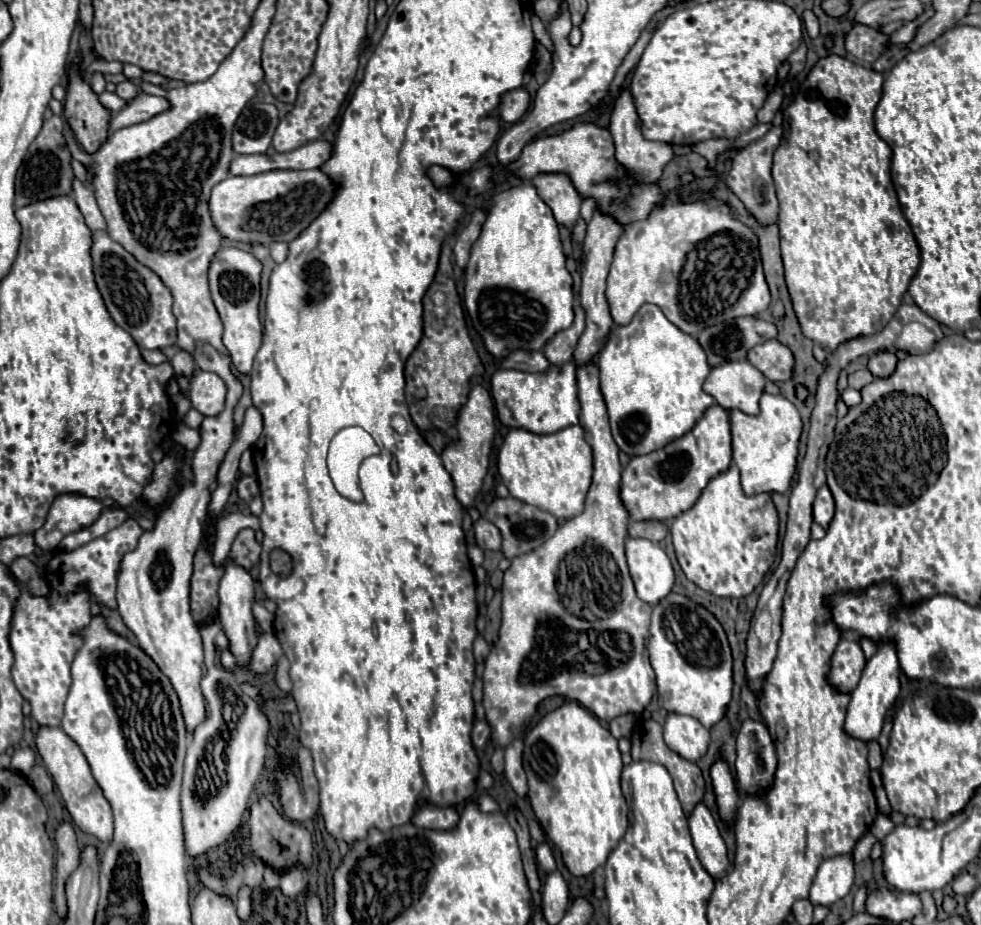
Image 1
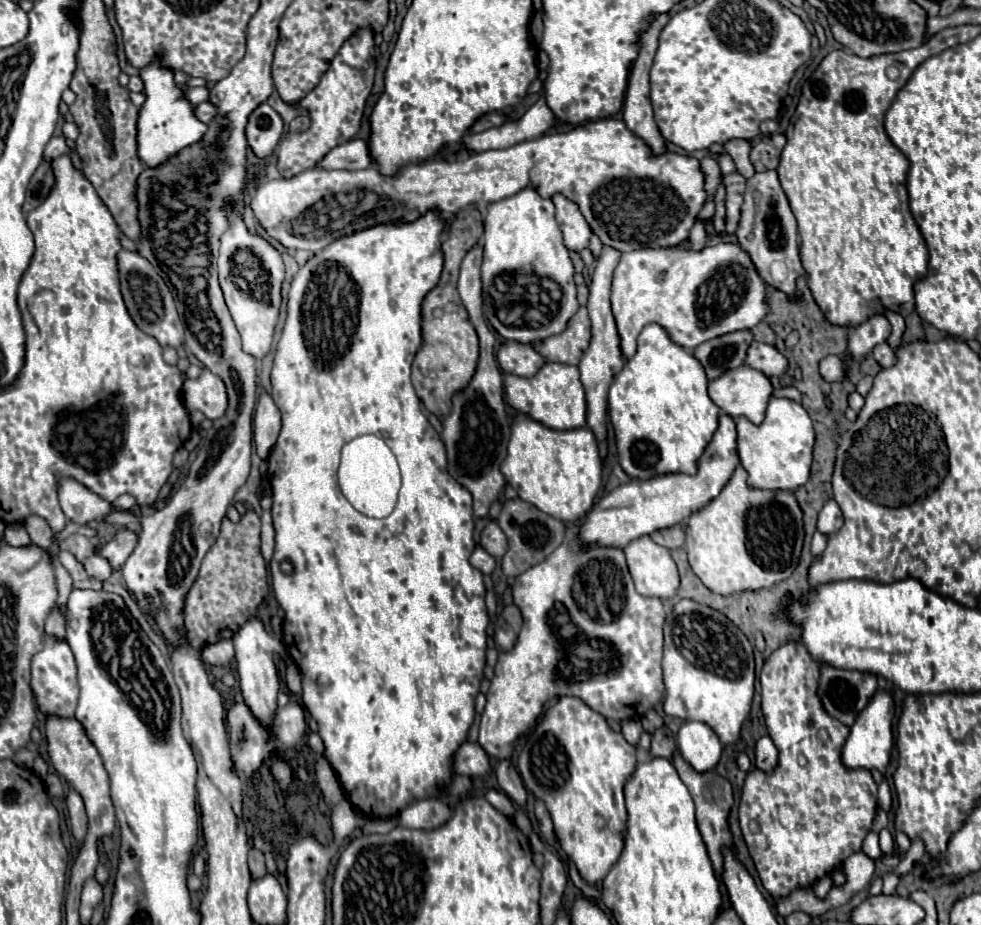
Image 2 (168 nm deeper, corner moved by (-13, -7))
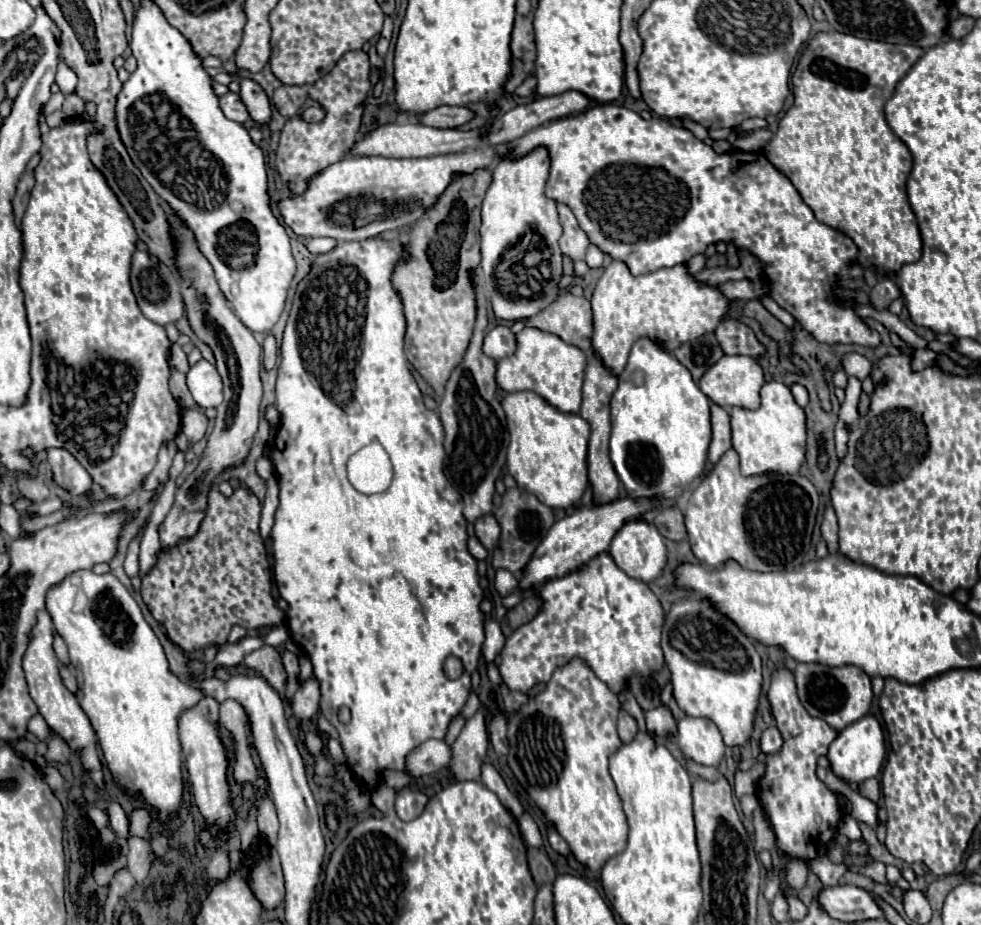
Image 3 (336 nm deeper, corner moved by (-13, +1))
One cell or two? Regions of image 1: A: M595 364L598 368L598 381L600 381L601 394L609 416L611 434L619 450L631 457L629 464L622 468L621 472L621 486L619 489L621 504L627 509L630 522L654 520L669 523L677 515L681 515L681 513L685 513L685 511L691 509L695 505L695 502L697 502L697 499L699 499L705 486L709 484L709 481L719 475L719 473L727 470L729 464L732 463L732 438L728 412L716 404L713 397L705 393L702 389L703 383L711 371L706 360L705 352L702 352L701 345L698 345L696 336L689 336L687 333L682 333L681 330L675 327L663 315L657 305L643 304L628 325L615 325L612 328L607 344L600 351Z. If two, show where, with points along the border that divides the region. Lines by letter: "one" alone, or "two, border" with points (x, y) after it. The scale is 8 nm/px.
A: two, border (714, 404), (680, 437), (675, 438), (656, 450), (631, 458)

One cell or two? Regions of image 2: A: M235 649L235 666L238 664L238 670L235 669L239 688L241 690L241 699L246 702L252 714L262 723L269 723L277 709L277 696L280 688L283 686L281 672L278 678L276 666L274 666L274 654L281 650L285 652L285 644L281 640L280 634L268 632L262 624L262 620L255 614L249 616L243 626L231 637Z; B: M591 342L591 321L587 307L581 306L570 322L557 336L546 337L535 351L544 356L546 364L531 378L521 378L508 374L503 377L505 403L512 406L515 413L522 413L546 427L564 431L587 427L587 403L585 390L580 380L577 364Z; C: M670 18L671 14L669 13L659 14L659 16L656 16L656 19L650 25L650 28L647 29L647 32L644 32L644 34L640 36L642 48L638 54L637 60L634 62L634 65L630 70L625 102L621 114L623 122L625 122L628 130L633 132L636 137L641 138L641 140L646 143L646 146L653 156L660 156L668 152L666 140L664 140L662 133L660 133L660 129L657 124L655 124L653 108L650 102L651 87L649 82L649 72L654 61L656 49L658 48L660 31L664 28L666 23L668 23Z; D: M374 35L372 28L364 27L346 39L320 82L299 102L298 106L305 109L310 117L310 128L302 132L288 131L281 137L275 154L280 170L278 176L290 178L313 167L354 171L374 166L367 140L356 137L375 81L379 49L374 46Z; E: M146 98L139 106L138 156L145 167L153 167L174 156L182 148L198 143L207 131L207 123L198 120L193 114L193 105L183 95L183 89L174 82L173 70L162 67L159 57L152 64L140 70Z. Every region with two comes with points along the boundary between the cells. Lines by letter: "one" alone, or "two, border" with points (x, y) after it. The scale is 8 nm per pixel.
A: one
B: two, border (546, 361), (561, 363), (576, 365)
C: one
D: two, border (355, 137), (333, 147), (315, 166)
E: one

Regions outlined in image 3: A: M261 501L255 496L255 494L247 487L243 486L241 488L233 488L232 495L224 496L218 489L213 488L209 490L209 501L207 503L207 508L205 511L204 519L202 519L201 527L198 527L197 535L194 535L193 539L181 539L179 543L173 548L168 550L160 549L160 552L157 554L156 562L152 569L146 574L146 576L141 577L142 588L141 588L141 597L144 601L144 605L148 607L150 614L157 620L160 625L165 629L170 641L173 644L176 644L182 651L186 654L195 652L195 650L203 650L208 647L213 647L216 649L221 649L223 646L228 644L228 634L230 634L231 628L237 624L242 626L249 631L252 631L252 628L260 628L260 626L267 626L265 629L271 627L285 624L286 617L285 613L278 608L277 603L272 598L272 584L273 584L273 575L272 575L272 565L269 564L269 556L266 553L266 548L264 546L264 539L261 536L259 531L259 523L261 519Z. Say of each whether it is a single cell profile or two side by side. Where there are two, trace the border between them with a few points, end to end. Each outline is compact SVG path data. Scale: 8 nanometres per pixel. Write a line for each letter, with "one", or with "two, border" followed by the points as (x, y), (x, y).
A: one

